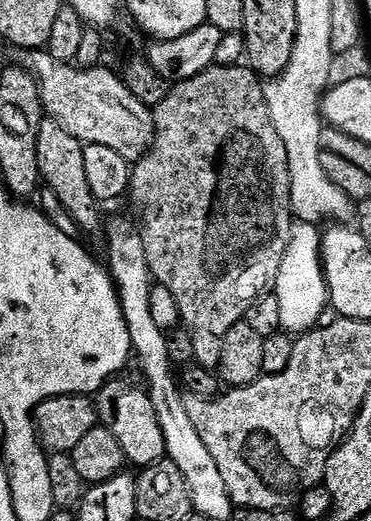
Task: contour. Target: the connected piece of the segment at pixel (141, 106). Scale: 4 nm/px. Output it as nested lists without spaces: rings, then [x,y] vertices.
[[[46,51],[33,55],[32,71],[39,84],[43,110],[82,144],[109,146],[128,162],[139,162],[155,142],[155,112],[128,89],[123,78],[104,65],[81,69],[52,58]]]

